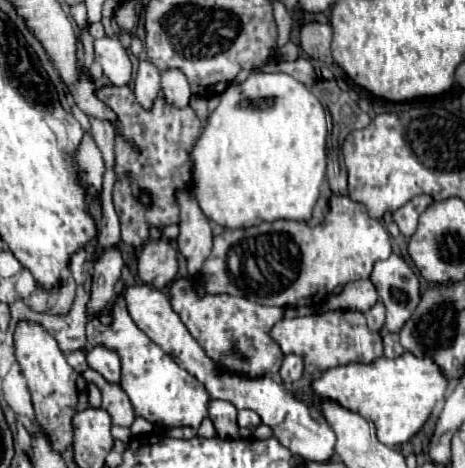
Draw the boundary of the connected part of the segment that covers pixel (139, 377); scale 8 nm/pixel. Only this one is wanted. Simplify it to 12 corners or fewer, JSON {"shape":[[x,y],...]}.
{"shape":[[92,318],[88,346],[122,360],[120,388],[152,424],[198,428],[210,396],[130,318]]}

